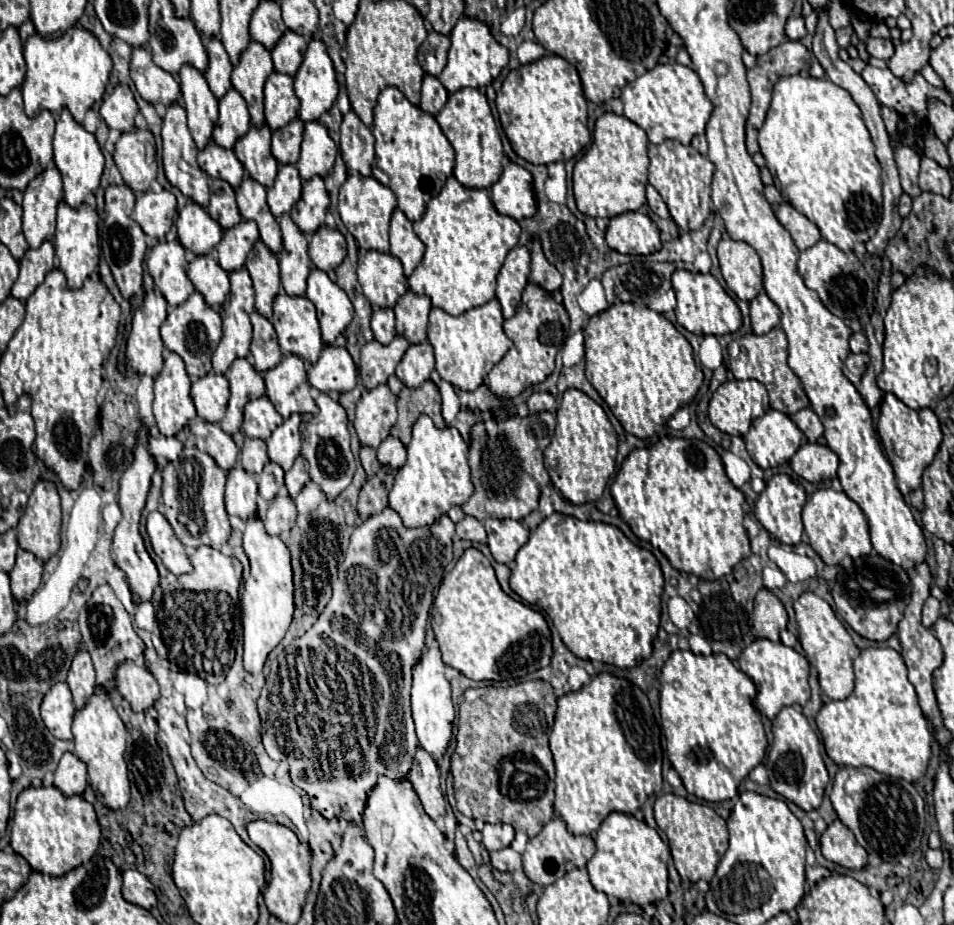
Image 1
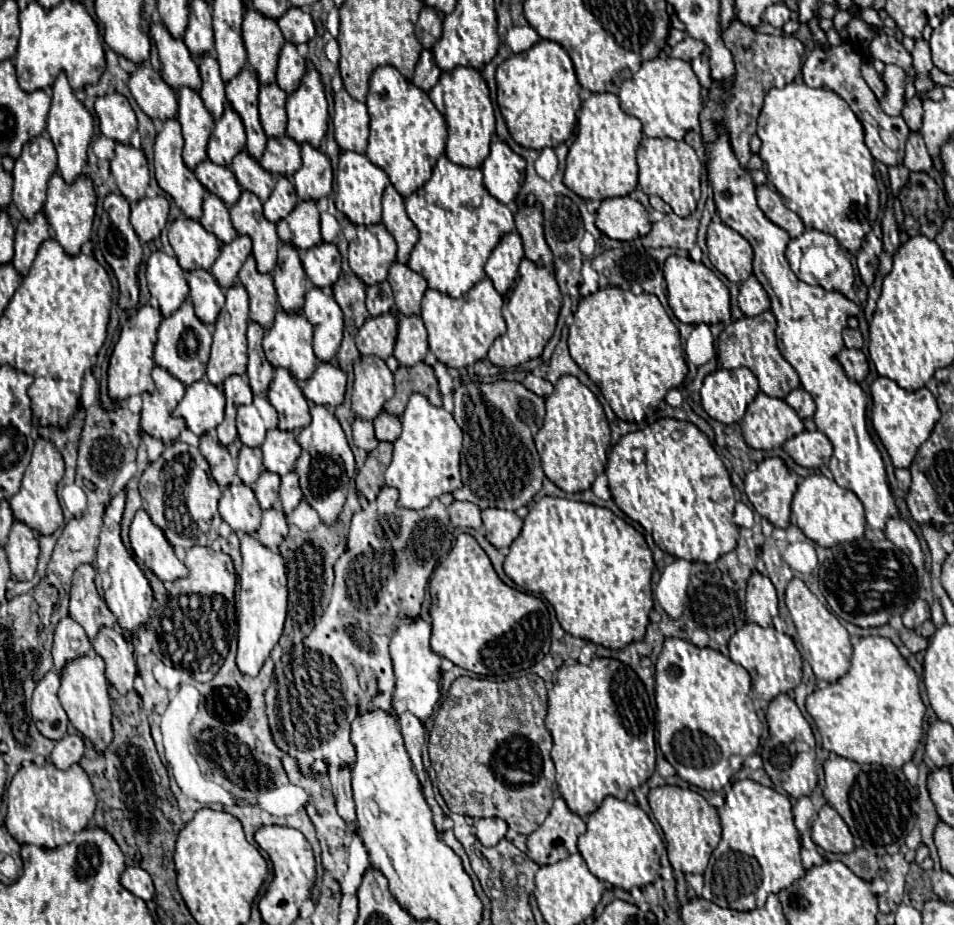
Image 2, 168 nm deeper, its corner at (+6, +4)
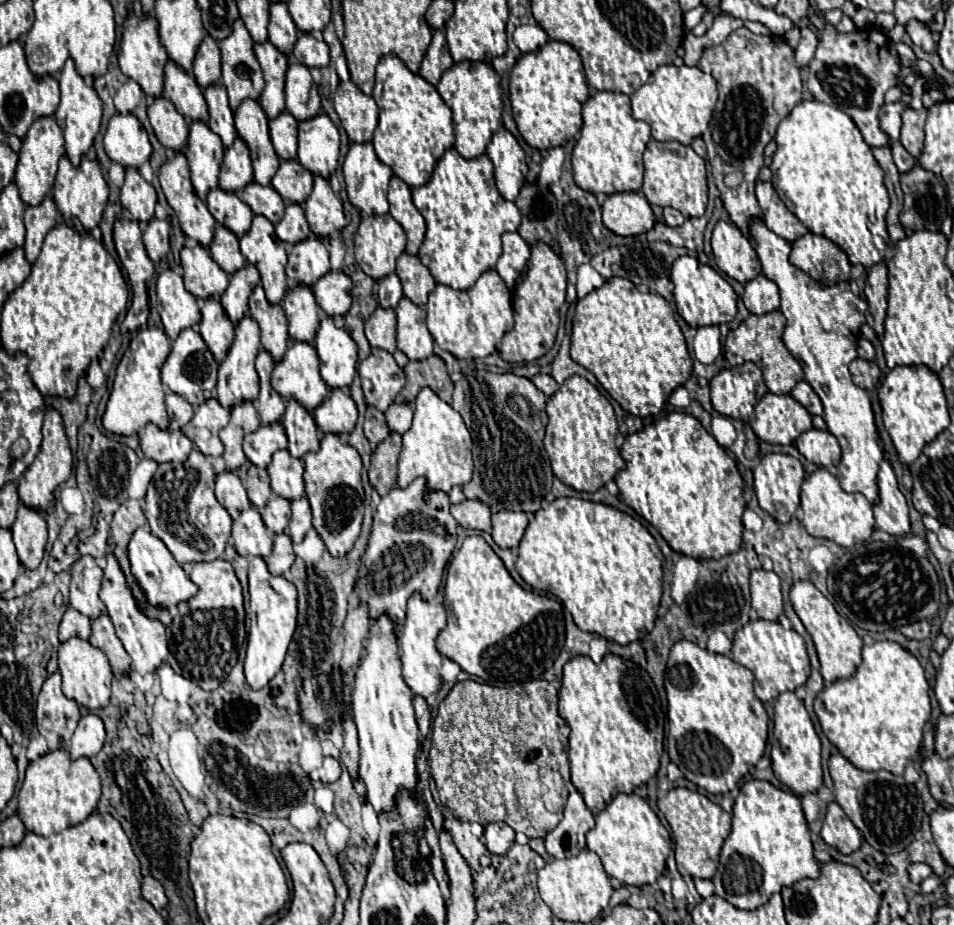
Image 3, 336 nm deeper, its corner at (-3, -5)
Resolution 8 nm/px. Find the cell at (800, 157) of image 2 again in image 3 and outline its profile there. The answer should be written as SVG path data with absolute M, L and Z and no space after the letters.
M802 101L790 115L780 121L774 141L778 145L772 165L776 171L776 191L786 207L800 219L812 233L824 235L846 251L850 263L860 263L872 267L880 263L888 249L886 231L886 211L890 207L890 197L882 181L882 169L872 155L872 149L864 143L856 123L840 109L820 103Z

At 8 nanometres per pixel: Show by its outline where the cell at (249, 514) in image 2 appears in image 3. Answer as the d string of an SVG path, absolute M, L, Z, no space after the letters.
M248 507L238 515L232 525L232 537L236 551L244 557L268 557L272 551L272 535L266 529L256 507Z

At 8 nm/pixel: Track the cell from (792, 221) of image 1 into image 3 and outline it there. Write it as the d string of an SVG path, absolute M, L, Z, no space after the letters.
M756 183L756 197L764 215L764 221L770 231L774 231L778 237L786 241L796 241L798 237L806 235L808 229L800 223L800 219L786 209L786 205L780 201L778 193L774 191L772 183Z

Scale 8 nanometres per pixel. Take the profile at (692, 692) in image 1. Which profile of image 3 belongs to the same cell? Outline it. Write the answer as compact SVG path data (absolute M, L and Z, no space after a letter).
M678 641L670 649L664 679L668 701L666 751L688 781L712 795L738 789L738 781L766 749L768 715L754 695L754 675L740 663L712 655L696 643Z

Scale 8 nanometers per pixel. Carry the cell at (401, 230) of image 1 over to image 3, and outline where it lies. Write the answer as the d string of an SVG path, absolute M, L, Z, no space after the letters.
M392 177L390 189L388 189L388 203L390 203L390 215L402 225L408 237L406 253L408 255L418 255L418 249L424 241L426 233L426 223L424 217L418 213L418 209L412 203L412 193L402 179Z

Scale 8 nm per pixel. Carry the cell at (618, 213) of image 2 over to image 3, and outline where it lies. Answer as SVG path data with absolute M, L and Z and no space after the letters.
M614 193L602 207L602 221L612 233L632 237L654 227L654 213L638 193Z

